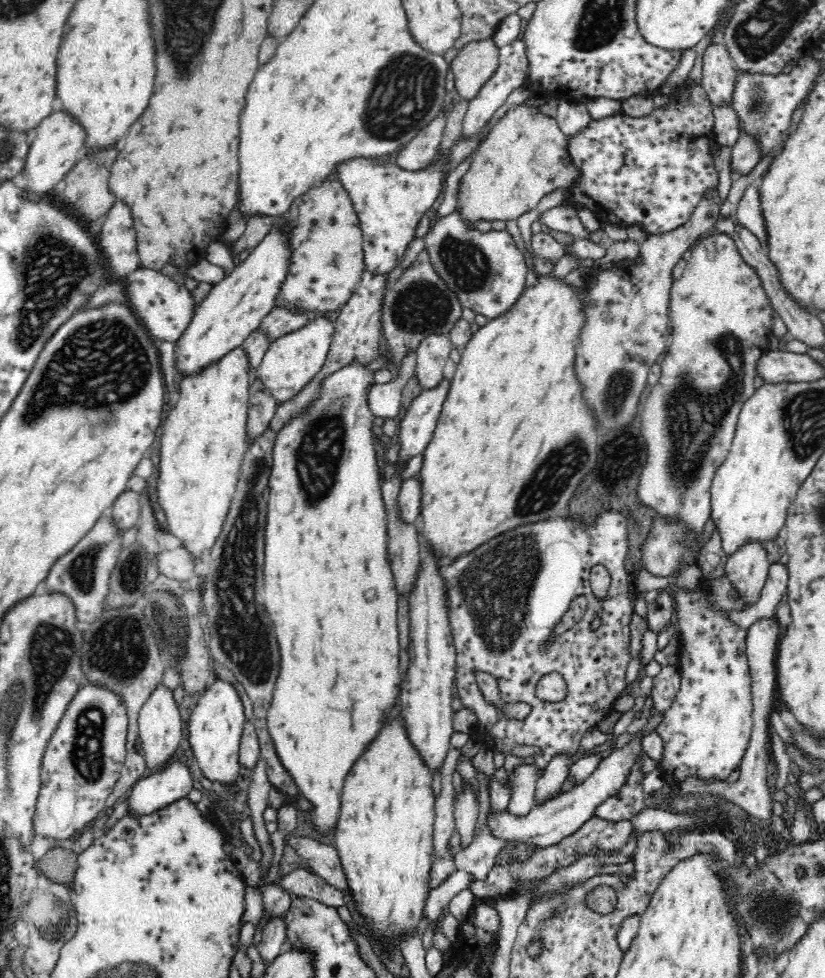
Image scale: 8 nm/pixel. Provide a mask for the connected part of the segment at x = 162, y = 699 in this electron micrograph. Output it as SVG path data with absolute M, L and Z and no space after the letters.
M164 681L152 689L139 712L139 738L148 769L160 768L170 760L182 741L182 716L172 688Z

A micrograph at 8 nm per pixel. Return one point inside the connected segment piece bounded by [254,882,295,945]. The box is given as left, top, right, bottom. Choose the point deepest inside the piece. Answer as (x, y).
(276, 900)

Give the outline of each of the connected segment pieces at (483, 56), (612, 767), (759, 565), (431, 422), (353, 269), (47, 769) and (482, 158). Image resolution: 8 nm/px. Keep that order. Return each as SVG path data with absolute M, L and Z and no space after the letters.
M494 38L469 42L450 63L457 93L472 100L482 86L496 74L500 64L499 48Z
M633 738L626 746L610 752L610 755L602 759L600 766L591 776L588 776L588 779L581 786L546 802L546 804L542 803L542 806L534 807L524 816L510 813L508 809L494 812L490 807L485 816L487 832L494 839L502 842L526 842L540 845L542 848L558 844L562 839L574 834L588 819L592 818L596 806L604 802L612 793L617 791L618 787L624 784L629 766L633 763L635 754L642 748L642 739Z
M750 539L726 560L725 575L734 588L752 606L758 599L768 576L770 554L762 542Z
M443 378L436 386L423 389L410 404L395 437L400 442L398 460L408 462L413 456L423 454L438 426L450 384L448 378Z
M326 180L295 198L288 212L281 217L274 217L274 223L278 221L280 223L292 221L295 226L292 263L281 294L284 295L286 301L311 312L324 313L336 310L352 296L352 292L360 280L361 272L364 270L362 230L352 201L349 200L349 194L337 180Z
M87 681L76 691L61 719L51 742L46 748L41 774L42 787L36 802L34 832L46 838L68 844L69 839L88 822L98 818L105 809L105 802L112 789L120 781L127 754L129 719L127 704L118 691L112 691L100 683Z
M522 103L505 112L487 137L478 144L470 168L459 183L457 208L462 211L464 222L471 227L475 226L478 219L490 222L516 220L520 215L534 209L544 196L556 190L568 189L576 182L580 182L580 169L570 158L567 138L562 134L557 120L540 112L536 106Z

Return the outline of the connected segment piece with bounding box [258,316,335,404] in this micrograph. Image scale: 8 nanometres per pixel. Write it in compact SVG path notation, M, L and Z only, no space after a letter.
M326 316L313 317L308 324L271 340L259 366L258 376L279 404L298 394L323 369L331 348L334 326Z

